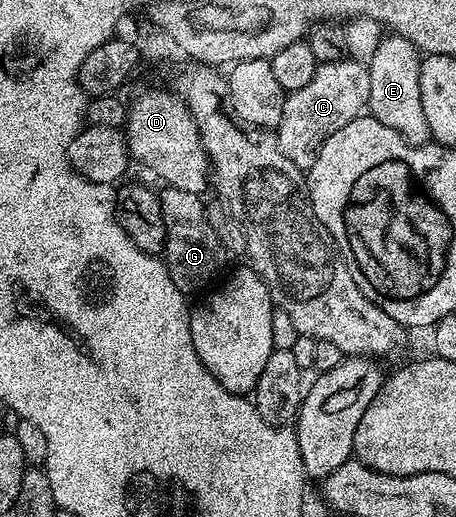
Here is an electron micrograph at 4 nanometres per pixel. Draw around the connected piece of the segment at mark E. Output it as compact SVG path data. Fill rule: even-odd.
M396 34L382 35L379 50L375 50L367 63L371 78L368 115L373 116L383 126L391 126L408 144L425 146L430 143L431 133L427 118L423 114L423 98L419 90L419 70L423 56L407 38Z

